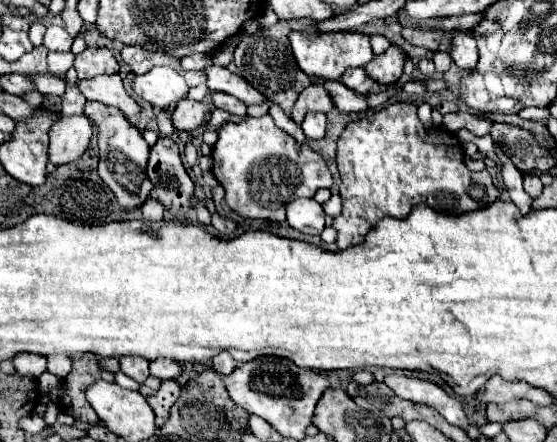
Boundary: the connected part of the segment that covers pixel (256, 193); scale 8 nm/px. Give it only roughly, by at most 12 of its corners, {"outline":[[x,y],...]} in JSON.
{"outline":[[273,117],[219,129],[213,175],[249,219],[331,187],[327,163]]}

